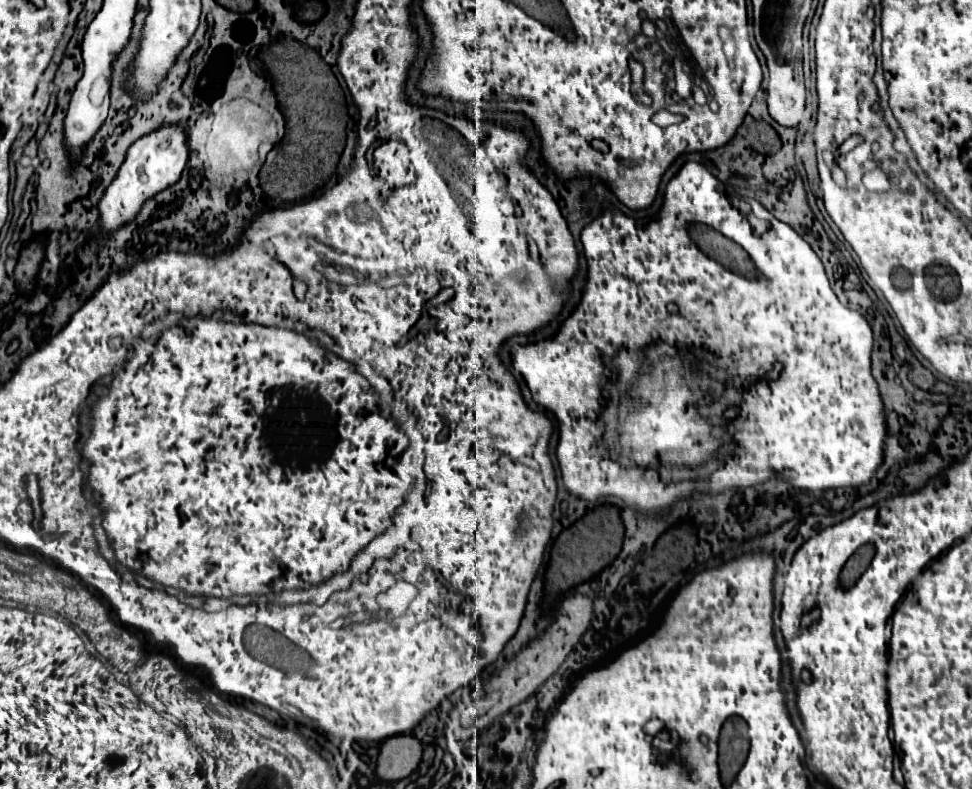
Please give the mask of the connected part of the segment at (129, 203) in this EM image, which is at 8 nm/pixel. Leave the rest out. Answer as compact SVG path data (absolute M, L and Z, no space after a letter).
M160 125L146 137L140 137L126 155L126 161L122 163L118 177L112 181L112 185L106 189L102 201L100 201L100 227L110 233L114 229L124 227L130 223L138 211L142 209L144 201L154 197L158 191L174 185L188 161L188 141L186 141L186 127L184 125Z

